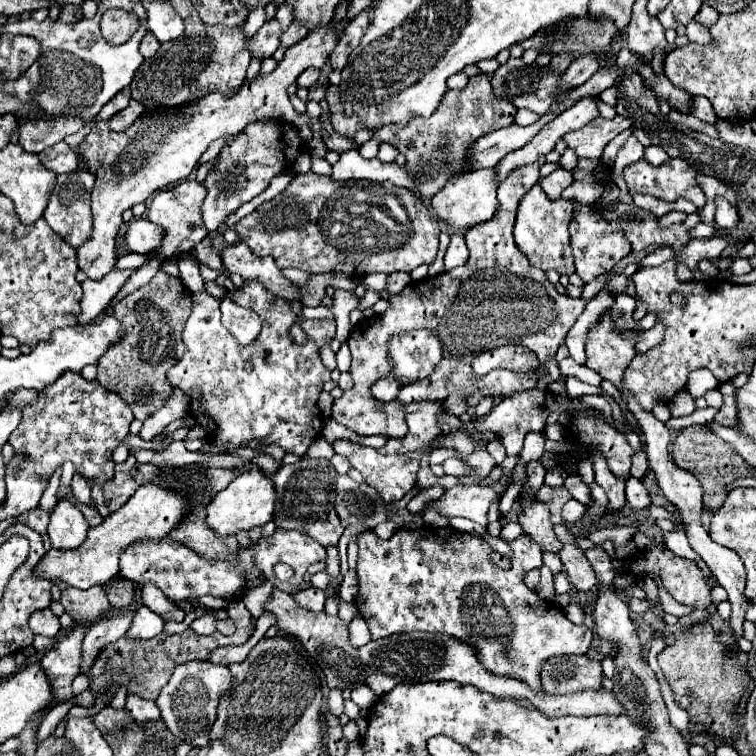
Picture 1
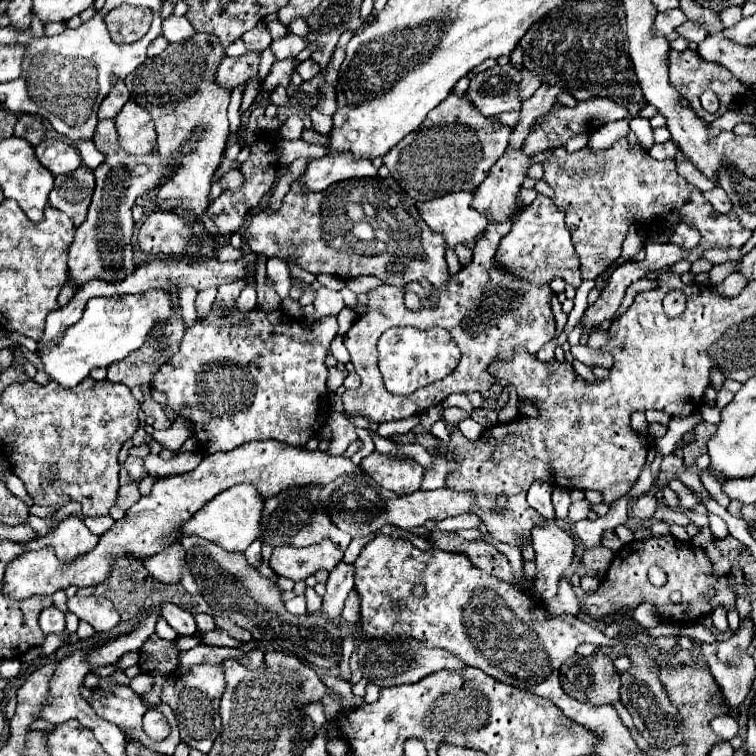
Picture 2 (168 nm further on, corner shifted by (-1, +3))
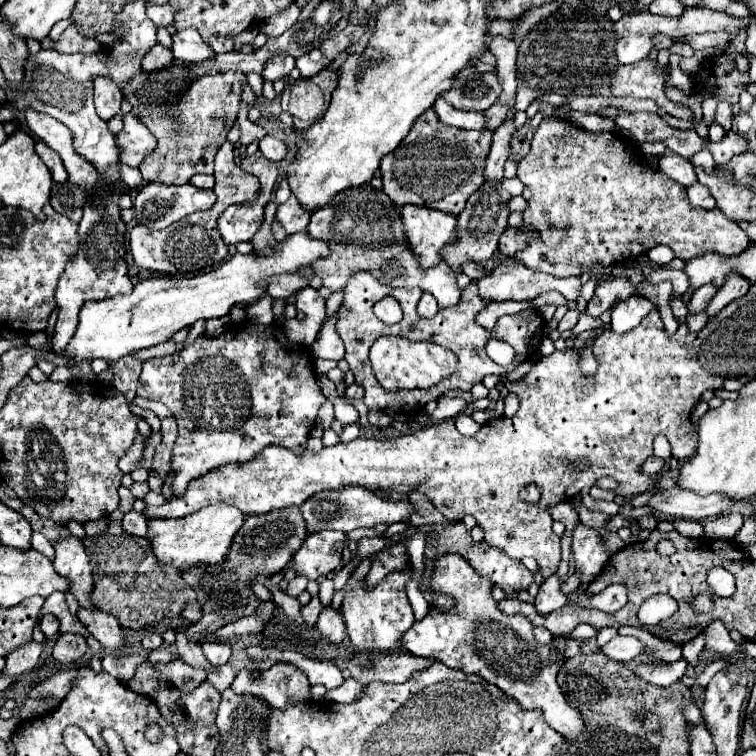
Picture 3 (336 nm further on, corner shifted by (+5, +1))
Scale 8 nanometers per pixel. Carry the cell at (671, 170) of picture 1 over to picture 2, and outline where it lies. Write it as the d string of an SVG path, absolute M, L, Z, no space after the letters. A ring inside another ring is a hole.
M626 136L602 152L592 152L586 146L568 154L564 148L554 148L552 156L544 160L542 166L544 180L554 190L552 202L566 214L566 228L572 234L584 280L596 280L620 256L628 226L630 222L638 223L638 215L652 224L666 218L668 212L678 212L682 222L700 232L698 246L704 250L740 248L752 236L750 230L742 228L734 212L716 214L702 192L676 172L674 160L654 160L642 146L632 146Z

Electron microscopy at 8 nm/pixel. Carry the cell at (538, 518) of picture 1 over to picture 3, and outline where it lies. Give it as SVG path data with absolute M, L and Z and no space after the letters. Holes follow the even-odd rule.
M552 574L548 578L544 578L544 582L540 584L540 590L538 590L538 596L536 596L536 610L540 614L548 614L556 608L562 608L568 604L568 596L560 590L560 578L558 574Z

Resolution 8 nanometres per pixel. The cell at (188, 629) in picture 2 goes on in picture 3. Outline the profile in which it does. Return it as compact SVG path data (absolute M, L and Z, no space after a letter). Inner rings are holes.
M178 626L176 628L176 652L178 652L178 656L192 666L202 666L206 672L212 672L214 668L208 666L208 660L202 654L202 646L196 644L196 642L190 642L186 638L186 628L188 626Z

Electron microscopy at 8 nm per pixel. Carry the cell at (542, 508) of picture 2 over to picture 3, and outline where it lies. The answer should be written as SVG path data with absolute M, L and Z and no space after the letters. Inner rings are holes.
M556 504L554 506L554 520L562 520L564 524L566 524L566 530L568 532L572 532L572 526L576 526L576 522L578 522L578 516L576 516L576 512L572 510L572 506L570 504Z

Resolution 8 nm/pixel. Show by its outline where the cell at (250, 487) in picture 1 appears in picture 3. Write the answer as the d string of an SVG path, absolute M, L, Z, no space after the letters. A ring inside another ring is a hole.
M226 502L212 504L208 508L202 508L194 514L178 518L178 520L148 522L150 544L154 548L158 562L172 564L178 570L184 570L184 568L196 566L196 564L218 564L218 562L226 560L232 540L234 540L236 532L242 528L244 520L246 520L246 516L236 506L226 504Z

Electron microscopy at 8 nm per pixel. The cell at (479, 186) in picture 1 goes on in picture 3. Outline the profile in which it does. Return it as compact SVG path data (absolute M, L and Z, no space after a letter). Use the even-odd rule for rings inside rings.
M406 204L402 208L404 230L414 254L420 256L420 266L430 268L442 262L440 250L456 238L456 216L434 208Z

